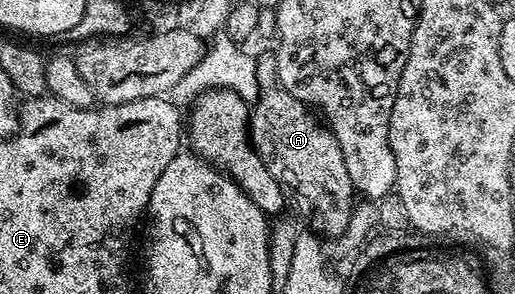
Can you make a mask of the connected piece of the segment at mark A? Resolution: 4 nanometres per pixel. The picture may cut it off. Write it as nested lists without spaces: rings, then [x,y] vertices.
[[[276,50],[256,52],[254,59],[261,92],[250,110],[250,143],[271,177],[279,181],[296,207],[305,211],[308,226],[324,238],[336,239],[348,227],[355,206],[355,188],[342,147],[312,108],[281,87]]]

